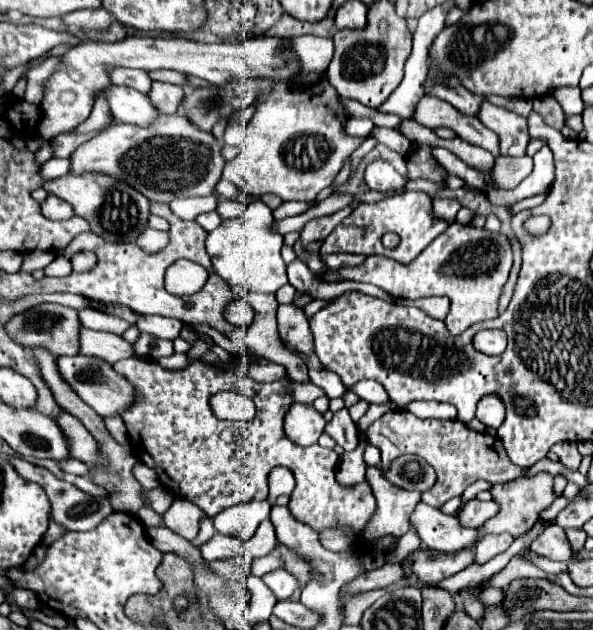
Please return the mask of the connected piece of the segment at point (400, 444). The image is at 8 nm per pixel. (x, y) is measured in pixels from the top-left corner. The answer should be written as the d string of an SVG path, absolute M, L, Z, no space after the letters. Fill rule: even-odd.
M389 411L381 419L373 421L367 429L367 439L371 445L381 449L381 467L389 467L391 459L405 453L419 453L419 457L427 459L429 465L437 471L437 483L421 495L431 507L441 507L445 501L459 497L471 483L485 479L489 483L507 483L517 479L525 469L513 467L509 457L505 455L503 443L497 437L487 433L471 431L461 421L441 421L441 419L419 419L409 411Z

